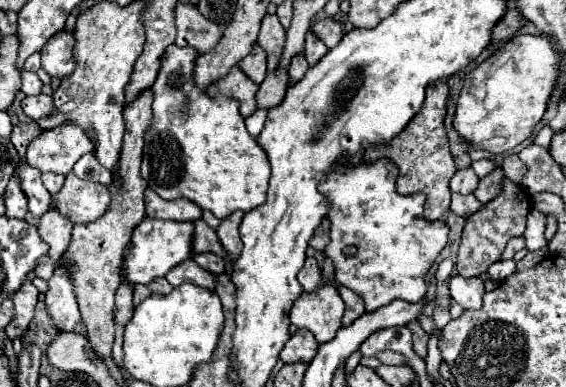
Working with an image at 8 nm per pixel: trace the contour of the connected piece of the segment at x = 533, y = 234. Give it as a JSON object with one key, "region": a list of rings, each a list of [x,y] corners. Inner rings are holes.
{"region":[[[531,209],[531,213],[527,215],[527,229],[525,229],[525,239],[527,239],[529,251],[535,251],[535,249],[541,249],[547,245],[543,231],[545,231],[545,215],[537,209]]]}

